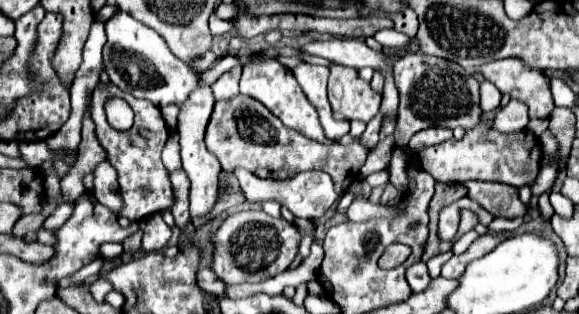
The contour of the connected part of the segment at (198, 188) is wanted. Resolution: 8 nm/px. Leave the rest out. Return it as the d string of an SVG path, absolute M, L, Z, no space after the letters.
M204 86L204 88L194 90L194 94L190 94L190 98L180 108L180 116L178 116L178 134L180 134L180 146L182 146L182 168L186 170L190 182L192 182L190 214L194 218L210 214L218 202L218 184L220 184L222 168L220 168L220 162L216 160L216 156L210 154L206 150L206 144L204 144L204 130L206 130L208 118L212 114L212 106L214 106L212 90L210 90L210 86Z

